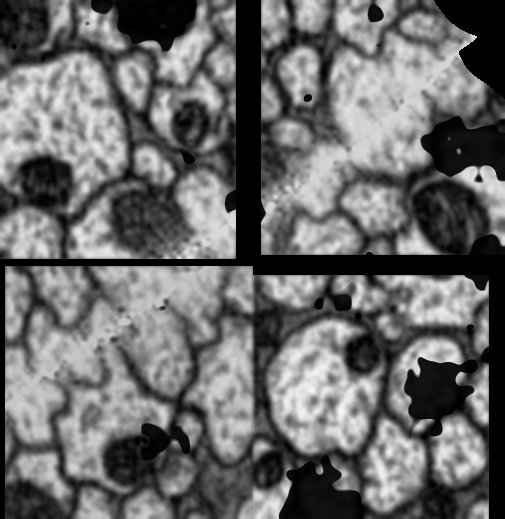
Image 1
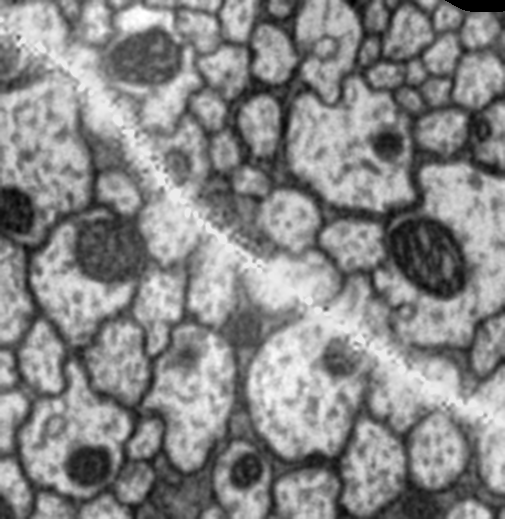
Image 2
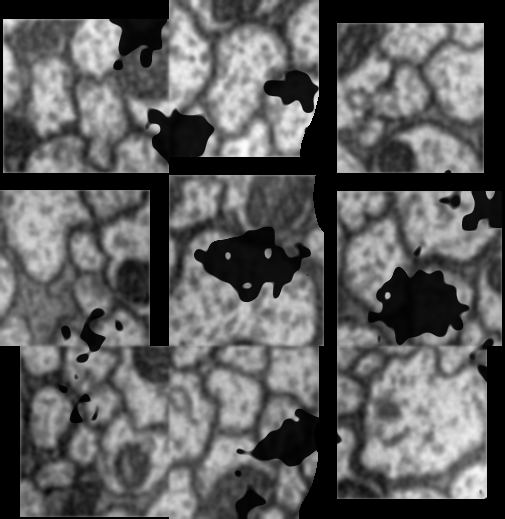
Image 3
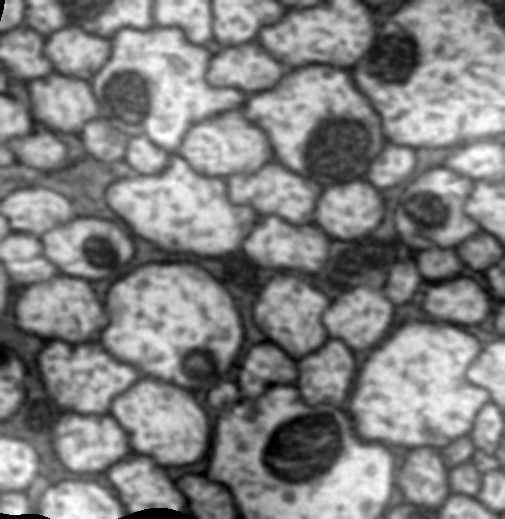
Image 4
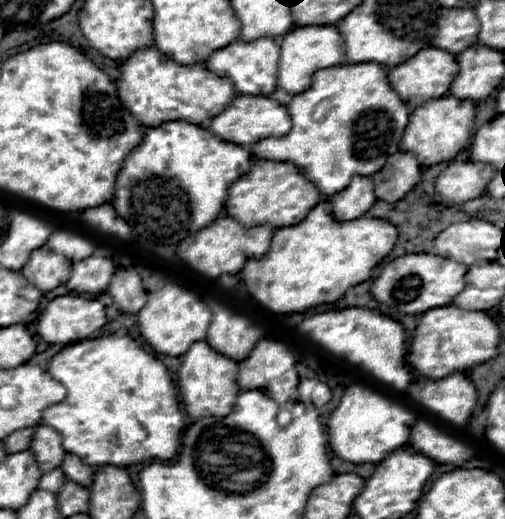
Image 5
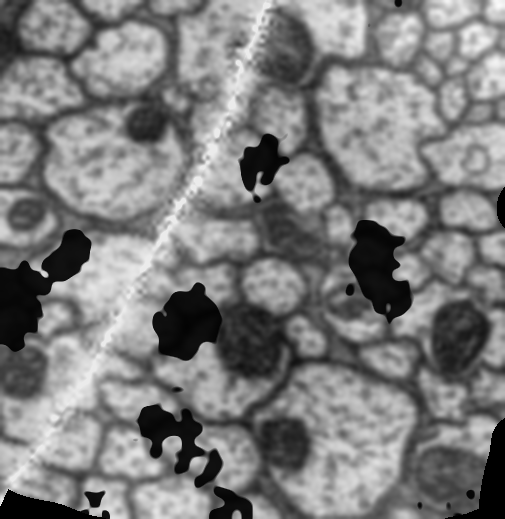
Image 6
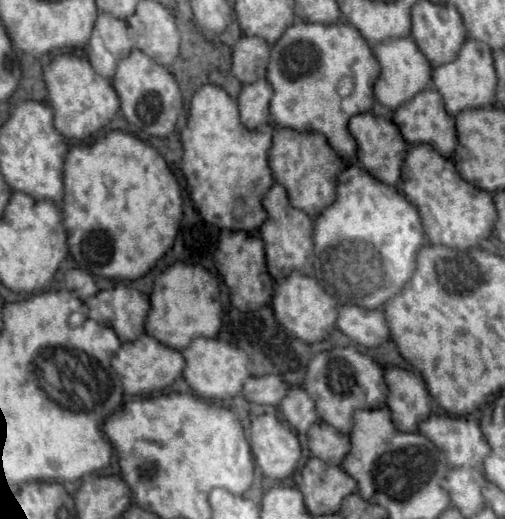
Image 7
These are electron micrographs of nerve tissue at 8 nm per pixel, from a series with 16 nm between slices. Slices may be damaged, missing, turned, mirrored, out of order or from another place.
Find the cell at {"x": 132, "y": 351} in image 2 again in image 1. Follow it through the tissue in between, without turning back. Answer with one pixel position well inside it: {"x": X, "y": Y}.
{"x": 163, "y": 360}

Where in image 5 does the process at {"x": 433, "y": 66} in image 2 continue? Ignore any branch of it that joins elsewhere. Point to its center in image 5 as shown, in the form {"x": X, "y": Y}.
{"x": 39, "y": 515}

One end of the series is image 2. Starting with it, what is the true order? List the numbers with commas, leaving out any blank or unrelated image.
2, 7, 3, 5, 6, 1, 4

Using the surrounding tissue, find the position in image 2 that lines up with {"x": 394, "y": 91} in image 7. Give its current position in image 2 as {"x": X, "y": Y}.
{"x": 9, "y": 404}

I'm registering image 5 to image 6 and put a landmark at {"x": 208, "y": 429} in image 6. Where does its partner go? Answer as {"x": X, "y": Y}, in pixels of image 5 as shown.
{"x": 177, "y": 113}

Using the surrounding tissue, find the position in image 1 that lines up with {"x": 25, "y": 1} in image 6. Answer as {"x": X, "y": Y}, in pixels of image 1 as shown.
{"x": 480, "y": 480}

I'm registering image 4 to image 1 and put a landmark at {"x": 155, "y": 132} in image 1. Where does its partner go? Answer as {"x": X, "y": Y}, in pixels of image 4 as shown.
{"x": 424, "y": 173}

